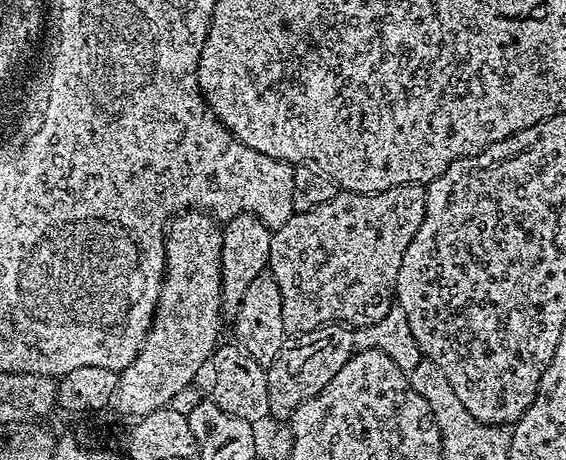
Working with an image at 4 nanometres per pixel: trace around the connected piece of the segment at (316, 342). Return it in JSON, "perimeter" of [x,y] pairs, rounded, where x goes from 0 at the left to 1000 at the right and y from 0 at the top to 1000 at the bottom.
{"perimeter":[[[578,702],[553,720],[511,735],[491,776],[470,802],[473,811],[473,852],[477,854],[475,904],[484,913],[514,913],[516,900],[530,880],[548,872],[548,863],[562,863],[583,828],[590,828],[590,811],[611,793],[615,778],[631,752],[624,713],[606,702]]]}

